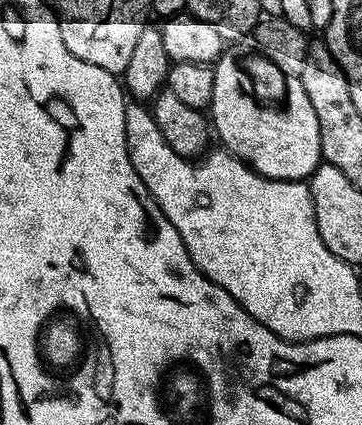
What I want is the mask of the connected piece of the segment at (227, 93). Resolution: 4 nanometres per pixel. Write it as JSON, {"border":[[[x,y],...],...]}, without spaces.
{"border":[[[224,52],[214,63],[213,96],[209,107],[209,118],[214,133],[222,145],[236,158],[247,163],[251,169],[266,178],[276,178],[282,182],[302,182],[310,179],[323,157],[321,152],[321,132],[317,124],[317,112],[305,96],[305,88],[297,76],[281,72],[262,54],[231,54]]]}

